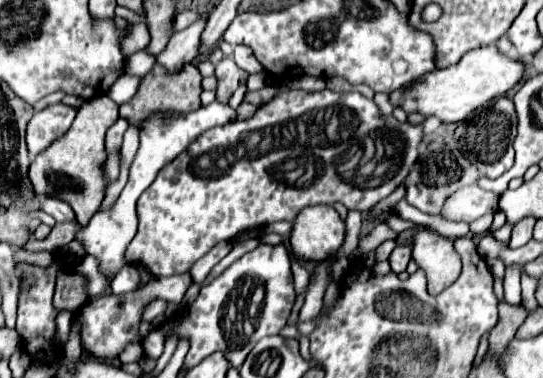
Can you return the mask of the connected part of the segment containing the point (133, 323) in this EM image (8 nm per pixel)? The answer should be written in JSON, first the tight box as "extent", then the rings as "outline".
{"extent":[76,272,192,360],"outline":[[[184,272],[178,276],[170,276],[170,278],[154,278],[144,288],[122,294],[122,296],[106,294],[102,298],[88,300],[82,306],[82,312],[78,312],[78,320],[76,320],[82,324],[82,346],[96,358],[102,358],[102,360],[116,358],[126,344],[140,340],[138,326],[140,326],[140,318],[142,318],[142,308],[154,298],[162,298],[166,302],[180,304],[186,290],[190,288],[190,284],[192,284],[192,276],[190,276],[190,272]]]}

